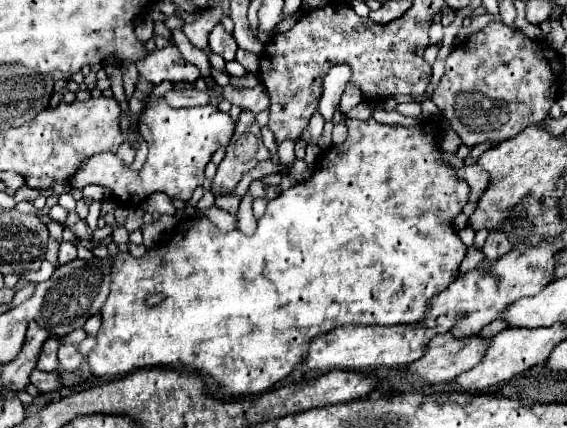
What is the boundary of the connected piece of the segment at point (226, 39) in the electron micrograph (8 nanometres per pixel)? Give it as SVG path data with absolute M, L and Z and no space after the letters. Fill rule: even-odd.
M216 25L208 37L208 43L210 43L210 51L216 53L216 55L222 55L224 61L234 61L234 55L236 55L236 41L234 37L222 27L222 25Z

